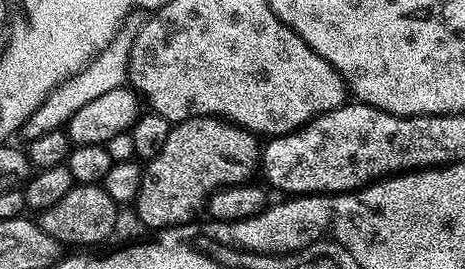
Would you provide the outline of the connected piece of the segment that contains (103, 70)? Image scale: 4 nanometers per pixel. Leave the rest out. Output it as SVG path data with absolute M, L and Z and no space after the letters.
M118 36L99 57L93 59L76 77L68 78L36 109L22 127L25 139L31 140L46 132L54 132L67 127L70 116L74 116L74 112L78 112L78 108L83 108L86 104L90 104L90 100L95 100L96 97L103 96L104 93L111 90L119 90L125 85L128 76L128 53L132 50L132 38L124 37Z

